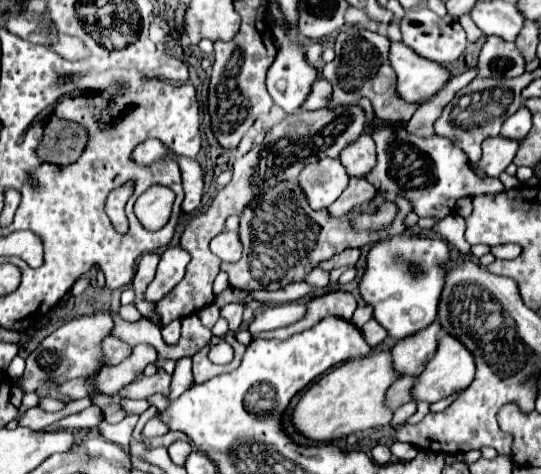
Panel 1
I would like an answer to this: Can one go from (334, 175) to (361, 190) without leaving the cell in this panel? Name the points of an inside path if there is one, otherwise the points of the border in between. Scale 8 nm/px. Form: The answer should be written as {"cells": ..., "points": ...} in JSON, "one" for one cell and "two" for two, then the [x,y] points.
{"cells":"two","points":[[327,209],[327,207],[330,207],[342,195],[342,192],[346,190],[347,183],[350,183],[351,177]]}

